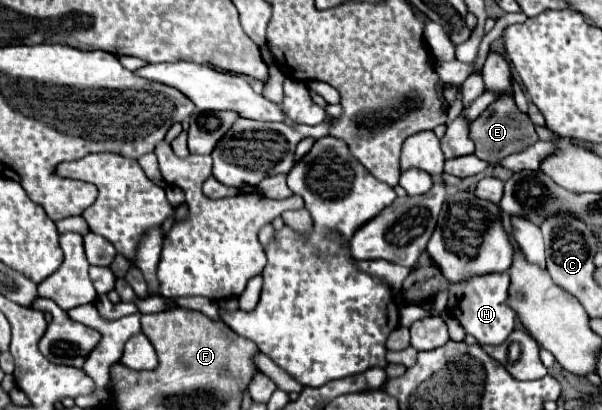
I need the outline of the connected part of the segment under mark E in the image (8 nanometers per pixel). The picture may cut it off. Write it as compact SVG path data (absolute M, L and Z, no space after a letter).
M509 92L507 96L499 98L495 104L491 104L483 114L481 118L477 118L471 128L469 128L469 138L473 138L473 144L475 144L475 156L485 160L485 162L501 162L505 156L513 154L513 152L519 152L519 150L525 150L527 146L531 146L533 142L539 140L537 132L535 132L535 126L531 124L529 116L527 114L521 114L519 108L515 106L515 100L513 100L513 92Z

